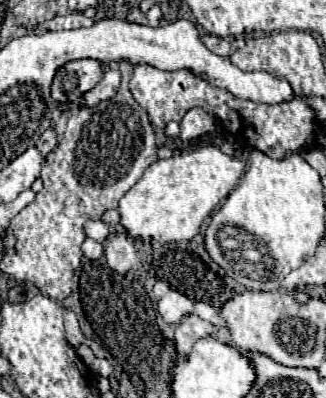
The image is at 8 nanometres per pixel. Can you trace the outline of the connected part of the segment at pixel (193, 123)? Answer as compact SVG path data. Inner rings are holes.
M202 108L188 110L180 122L180 138L182 140L196 140L214 130L218 130L218 122Z

